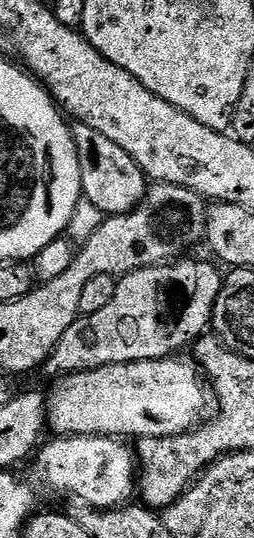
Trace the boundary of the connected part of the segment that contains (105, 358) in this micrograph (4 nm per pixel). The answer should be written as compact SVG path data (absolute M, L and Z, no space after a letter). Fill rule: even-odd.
M180 258L175 262L167 264L156 264L153 268L136 268L132 272L126 273L119 277L114 290L114 298L102 310L98 310L89 316L80 316L70 326L70 330L66 330L66 334L62 334L62 338L58 342L58 346L54 346L54 350L49 354L47 362L42 366L42 372L51 378L59 377L61 374L71 374L74 372L87 372L90 368L101 368L102 366L110 366L111 364L125 364L126 362L138 362L139 360L162 360L172 358L177 355L179 348L195 345L201 336L209 331L212 314L216 310L216 299L220 293L222 283L222 272L215 268L217 265L203 264L200 260L188 260L192 258Z

